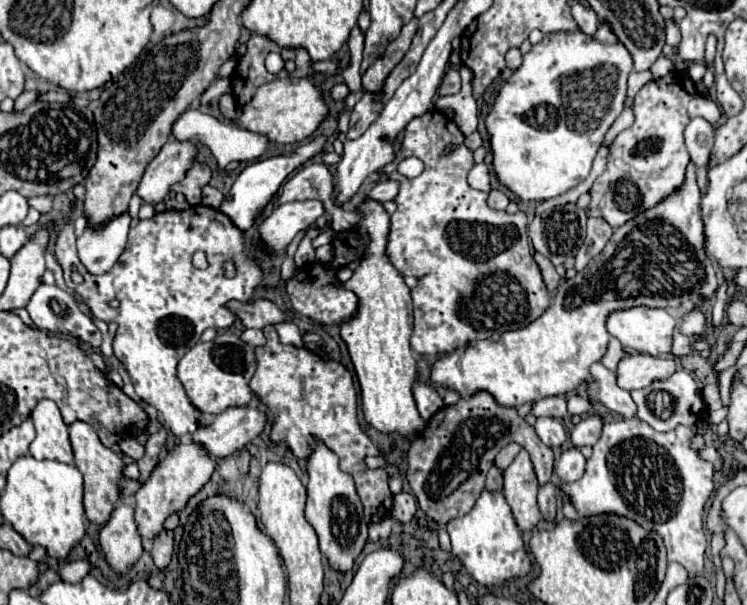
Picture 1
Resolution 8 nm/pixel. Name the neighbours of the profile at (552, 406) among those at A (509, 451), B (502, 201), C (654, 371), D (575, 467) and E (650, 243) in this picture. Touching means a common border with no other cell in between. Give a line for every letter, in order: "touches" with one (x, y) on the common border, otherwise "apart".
A: apart
B: apart
C: apart
D: apart
E: touches (550, 396)

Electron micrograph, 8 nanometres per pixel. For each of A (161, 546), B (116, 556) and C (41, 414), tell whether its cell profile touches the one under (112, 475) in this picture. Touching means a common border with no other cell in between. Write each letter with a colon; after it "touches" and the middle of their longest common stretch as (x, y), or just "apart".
A: apart
B: touches (111, 513)
C: touches (70, 444)

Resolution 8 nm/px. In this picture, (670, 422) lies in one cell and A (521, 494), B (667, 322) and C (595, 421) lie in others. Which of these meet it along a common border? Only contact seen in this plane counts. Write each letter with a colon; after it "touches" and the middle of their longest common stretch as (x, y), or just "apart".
A: apart
B: apart
C: apart

